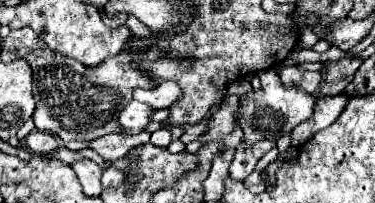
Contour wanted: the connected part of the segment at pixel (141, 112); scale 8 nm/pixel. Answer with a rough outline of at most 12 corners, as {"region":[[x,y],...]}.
{"region":[[133,101],[121,111],[125,129],[145,129],[155,109]]}

